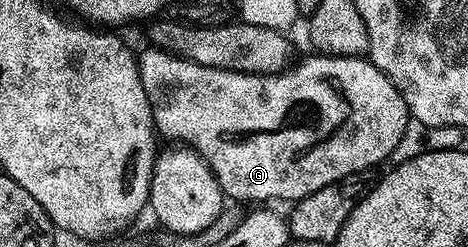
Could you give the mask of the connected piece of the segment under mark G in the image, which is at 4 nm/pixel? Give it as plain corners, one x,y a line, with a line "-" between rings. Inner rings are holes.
153,48
139,53
137,60
140,80
154,117
155,131
170,130
175,143
195,150
217,175
227,199
254,202
250,204
293,204
320,188
358,176
361,170
369,166
378,166
382,161
385,163
400,136
404,136
404,128
412,120
402,93
394,87
387,74
374,67
373,62
365,57
313,57
304,59
299,66
291,65
281,72
264,74
241,74
208,68
-
327,76
334,77
334,90
326,86
324,79
-
346,82
354,86
350,94
346,94
-
317,146
322,150
331,146
342,154
334,154
331,158
326,154
306,154

